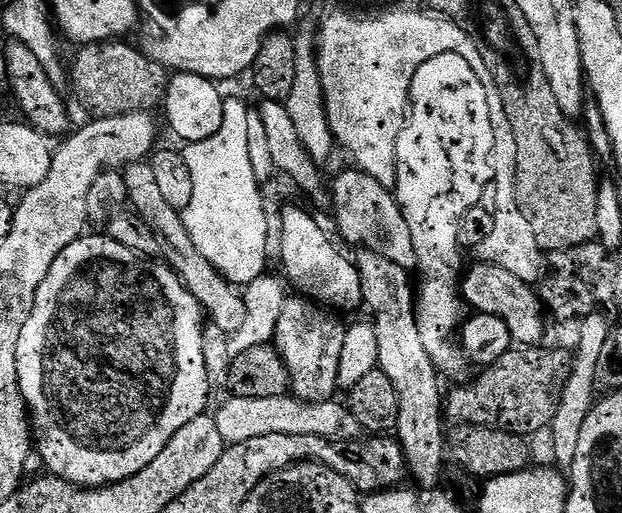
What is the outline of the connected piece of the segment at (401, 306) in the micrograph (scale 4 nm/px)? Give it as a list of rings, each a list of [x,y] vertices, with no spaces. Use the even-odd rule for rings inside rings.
[[[365,250],[356,256],[362,302],[374,317],[372,323],[378,342],[378,368],[388,374],[388,382],[396,386],[396,398],[400,398],[400,418],[396,439],[406,455],[406,466],[412,480],[422,490],[434,490],[442,480],[442,459],[448,456],[448,440],[442,436],[444,425],[444,391],[438,367],[432,362],[428,350],[424,350],[424,338],[420,338],[416,311],[416,288],[410,284],[407,269],[388,262],[384,254]]]

